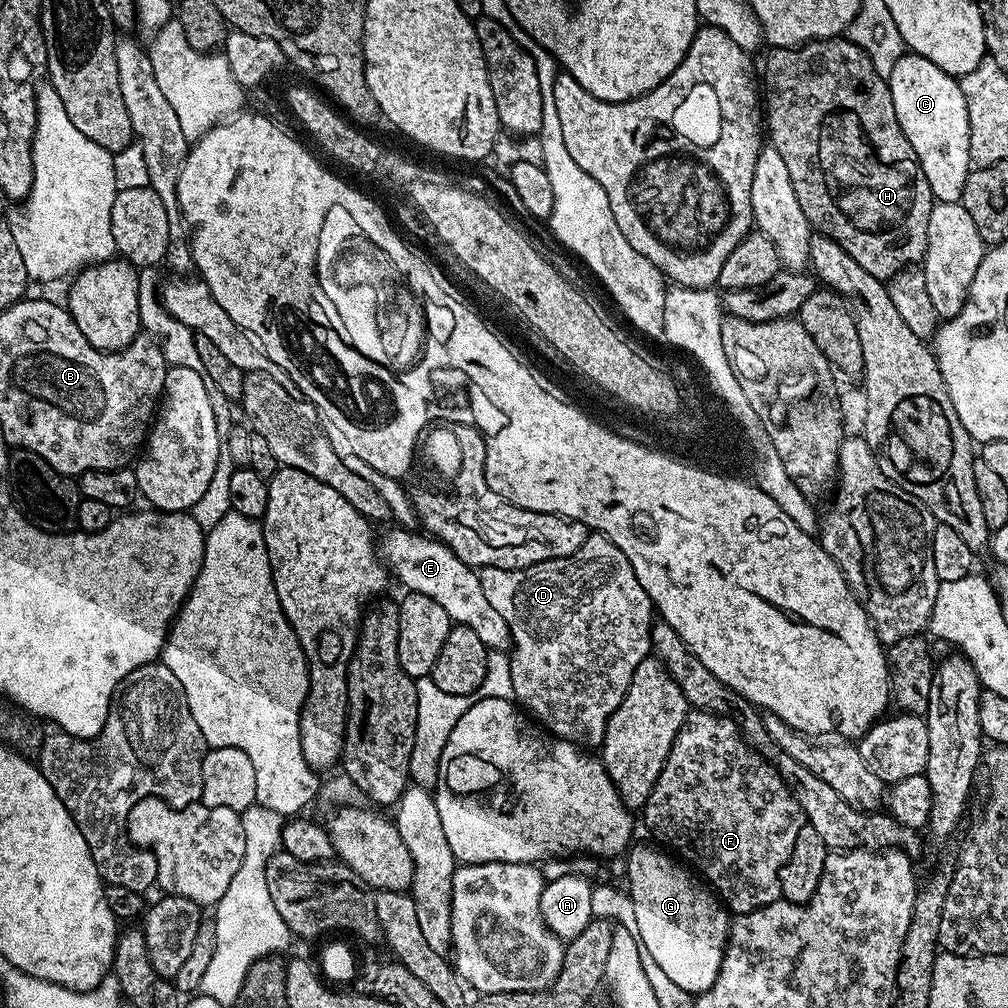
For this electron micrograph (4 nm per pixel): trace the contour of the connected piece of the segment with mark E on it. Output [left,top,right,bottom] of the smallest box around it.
[382,526,512,653]

